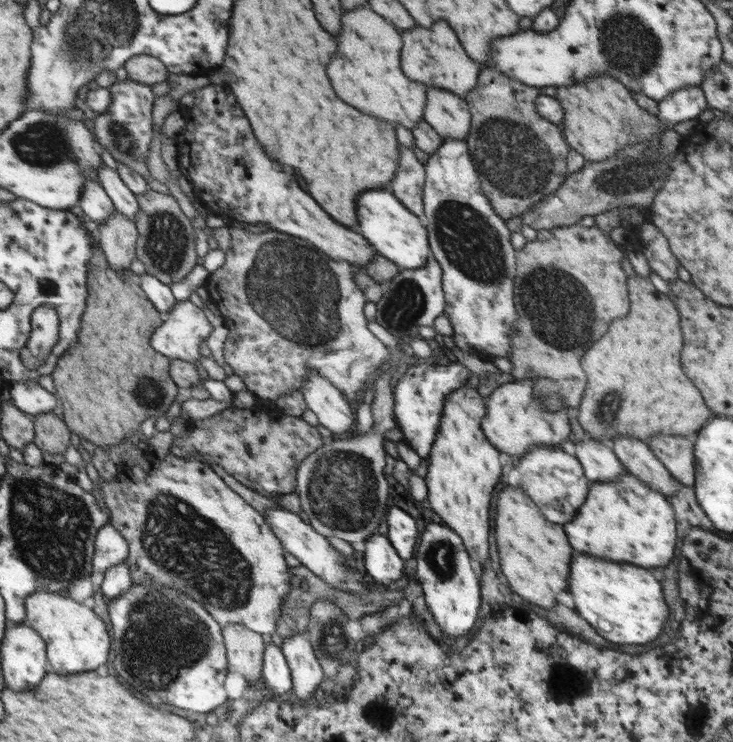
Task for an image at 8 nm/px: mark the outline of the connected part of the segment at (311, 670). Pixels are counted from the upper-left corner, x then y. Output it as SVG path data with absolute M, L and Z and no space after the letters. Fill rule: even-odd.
M307 633L285 637L280 650L290 670L291 689L295 696L302 701L309 700L315 686L321 682L323 672L313 656Z

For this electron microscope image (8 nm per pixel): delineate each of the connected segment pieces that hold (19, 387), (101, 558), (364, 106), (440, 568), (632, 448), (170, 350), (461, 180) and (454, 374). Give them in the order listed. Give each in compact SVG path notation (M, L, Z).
M19 381L11 386L12 400L30 416L48 413L57 406L57 396L41 386L39 381Z
M109 522L99 529L94 554L94 572L107 574L109 570L126 561L130 555L130 546L115 525Z
M369 6L345 11L341 17L341 34L337 38L337 54L333 54L333 62L329 62L329 82L333 82L333 90L337 90L349 106L357 106L357 110L365 110L365 114L385 118L387 122L411 130L423 118L427 87L401 74L399 50L399 32L376 11Z
M427 524L416 548L415 579L422 588L425 604L437 626L449 636L465 636L471 632L481 600L479 584L469 566L469 558L463 546L460 535L449 530L449 527Z
M613 438L611 450L619 459L626 472L635 475L653 490L673 495L678 489L678 482L664 469L660 460L639 440L635 438Z
M190 300L177 301L175 310L164 314L163 324L152 336L152 347L171 360L197 362L201 342L209 336L211 326L201 308Z
M444 138L442 143L429 155L429 160L424 166L424 186L423 186L423 209L424 215L427 218L427 240L432 257L439 263L442 270L442 291L444 294L445 306L443 313L447 315L452 326L453 340L455 342L455 349L461 350L472 355L475 354L489 354L493 358L500 356L508 358L510 351L510 342L512 338L512 326L516 325L517 315L515 306L515 278L516 278L516 251L510 242L509 230L505 228L503 220L499 215L493 214L491 210L491 203L487 202L488 197L481 194L482 188L480 186L480 175L476 170L475 164L472 162L471 153L468 150L465 139Z
M415 363L404 373L400 373L400 377L394 384L392 415L396 427L402 432L401 440L411 447L420 458L425 458L425 462L429 462L431 443L439 426L445 395L467 384L467 376L469 376L467 368L463 368L463 365L459 363Z

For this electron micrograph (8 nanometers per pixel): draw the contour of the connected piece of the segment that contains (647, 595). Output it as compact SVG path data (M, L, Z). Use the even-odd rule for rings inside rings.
M573 554L569 590L577 614L605 640L615 644L645 644L657 638L667 618L667 606L659 582L643 568L597 560L587 554Z

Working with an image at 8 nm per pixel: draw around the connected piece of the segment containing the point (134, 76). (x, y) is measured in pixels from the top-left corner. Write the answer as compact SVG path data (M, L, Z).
M149 54L131 58L125 64L125 68L130 80L149 86L165 82L169 78L168 68L165 67L165 64L159 58Z

